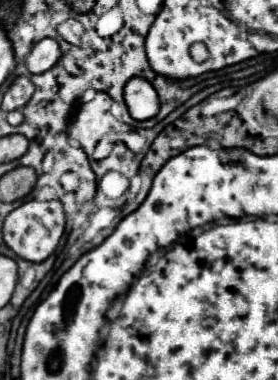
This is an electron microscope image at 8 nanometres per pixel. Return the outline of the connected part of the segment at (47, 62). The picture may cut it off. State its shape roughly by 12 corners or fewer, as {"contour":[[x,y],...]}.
{"contour":[[44,38],[26,56],[32,74],[50,70],[62,52],[56,40]]}

